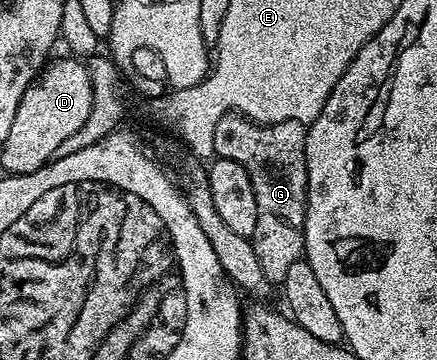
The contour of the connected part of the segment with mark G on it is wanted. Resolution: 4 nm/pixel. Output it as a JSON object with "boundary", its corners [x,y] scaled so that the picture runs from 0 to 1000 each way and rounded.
{"boundary":[[[519,314],[494,336],[494,358],[481,383],[487,428],[501,442],[540,447],[568,481],[577,503],[577,536],[586,536],[586,636],[577,672],[586,714],[595,722],[595,747],[620,792],[641,792],[650,781],[659,744],[693,717],[696,603],[700,600],[700,358],[703,344],[686,336],[641,336],[638,342],[579,342],[542,314]]]}

